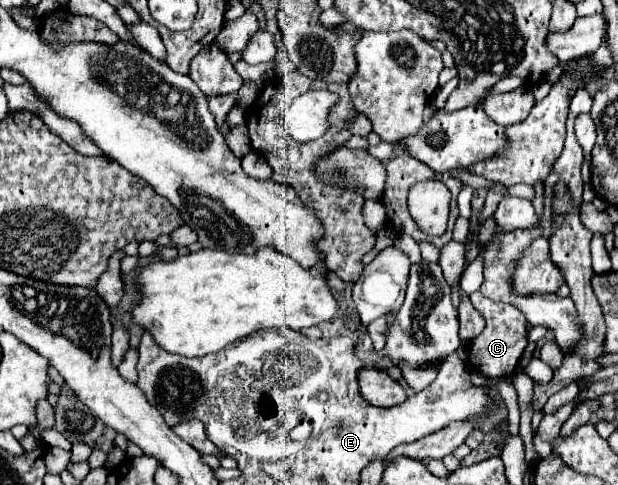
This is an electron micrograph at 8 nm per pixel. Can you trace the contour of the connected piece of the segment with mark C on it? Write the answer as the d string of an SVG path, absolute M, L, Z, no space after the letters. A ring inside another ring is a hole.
M473 292L471 296L473 306L477 308L477 312L487 320L485 330L471 340L471 350L469 350L469 366L471 370L487 376L487 378L497 378L503 374L513 374L519 366L521 354L527 346L527 320L523 318L523 312L513 306L513 304L501 304L501 302L491 302L489 298L483 298L483 294Z

